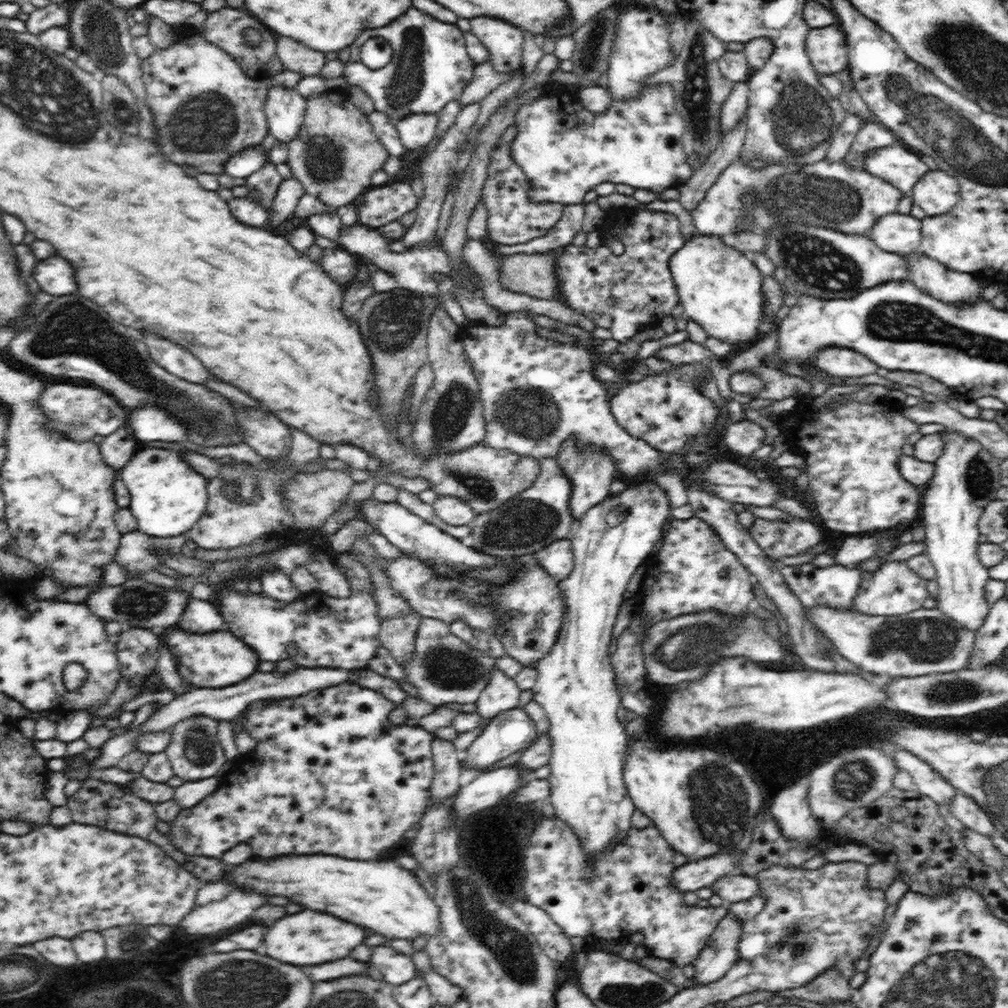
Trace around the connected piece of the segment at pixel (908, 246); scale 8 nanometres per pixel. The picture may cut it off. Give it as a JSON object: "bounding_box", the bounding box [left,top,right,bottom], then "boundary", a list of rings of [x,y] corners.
{"bounding_box":[866,212,922,255],"boundary":[[[898,212],[882,216],[866,235],[885,251],[908,255],[919,252],[922,221]]]}

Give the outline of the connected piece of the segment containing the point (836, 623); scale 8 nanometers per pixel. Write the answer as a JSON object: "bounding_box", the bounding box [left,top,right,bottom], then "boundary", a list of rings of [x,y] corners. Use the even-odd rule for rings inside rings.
{"bounding_box":[806,606,977,678],"boundary":[[[816,606],[806,610],[808,619],[845,659],[862,672],[894,678],[919,677],[966,669],[977,634],[962,628],[940,609],[918,609],[900,616],[868,616],[856,610]]]}

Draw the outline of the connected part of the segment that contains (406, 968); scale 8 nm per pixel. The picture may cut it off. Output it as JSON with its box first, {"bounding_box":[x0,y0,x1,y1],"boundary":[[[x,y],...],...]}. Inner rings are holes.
{"bounding_box":[370,946,417,987],"boundary":[[[374,946],[370,962],[382,972],[383,980],[394,987],[417,977],[411,957],[390,946]]]}

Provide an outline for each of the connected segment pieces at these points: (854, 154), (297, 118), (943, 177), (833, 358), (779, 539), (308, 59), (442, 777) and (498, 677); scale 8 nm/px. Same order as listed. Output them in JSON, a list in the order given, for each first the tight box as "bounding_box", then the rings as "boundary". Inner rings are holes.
[{"bounding_box":[844,120,899,169],"boundary":[[[872,120],[864,123],[863,127],[857,132],[854,142],[851,144],[851,150],[844,158],[847,164],[856,169],[862,169],[864,166],[864,158],[866,154],[884,148],[899,144],[898,135],[887,129],[882,123]]]},{"bounding_box":[265,86,306,144],"boundary":[[[269,86],[265,100],[265,115],[269,134],[288,144],[298,136],[303,123],[306,99],[290,88]]]},{"bounding_box":[910,169,961,217],"boundary":[[[940,169],[929,170],[910,192],[928,217],[946,214],[961,199],[958,181]]]},{"bounding_box":[816,348,878,378],"boundary":[[[826,348],[816,352],[816,366],[836,378],[860,378],[874,374],[878,365],[867,356],[848,348]]]},{"bounding_box":[747,518,822,564],"boundary":[[[756,518],[756,522],[748,528],[747,532],[777,564],[776,560],[781,557],[800,555],[822,542],[820,528],[809,519],[781,522]]]},{"bounding_box":[277,35,326,78],"boundary":[[[277,35],[277,56],[284,69],[298,72],[304,78],[319,75],[326,63],[326,54],[317,52],[289,36]]]},{"bounding_box":[428,737,462,806],"boundary":[[[435,737],[432,742],[435,774],[430,788],[431,798],[428,806],[443,803],[444,799],[454,796],[459,791],[458,780],[462,772],[461,758],[461,752],[454,747],[452,741]]]},{"bounding_box":[475,669,521,720],"boundary":[[[498,669],[494,670],[490,674],[486,688],[475,702],[478,714],[483,719],[491,720],[502,711],[516,708],[521,691],[515,679]]]}]

